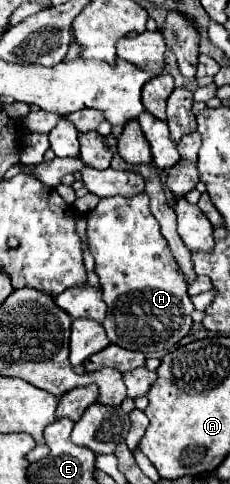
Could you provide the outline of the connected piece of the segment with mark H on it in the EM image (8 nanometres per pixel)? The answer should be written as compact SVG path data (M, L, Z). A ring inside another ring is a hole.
M137 194L131 198L101 198L97 208L87 214L87 240L95 258L95 274L99 276L99 284L103 288L103 302L107 304L107 318L103 320L103 326L113 344L125 350L139 350L143 354L163 354L187 336L193 324L193 302L187 294L187 280L179 270L167 240L159 232L159 224L149 210L147 194Z

